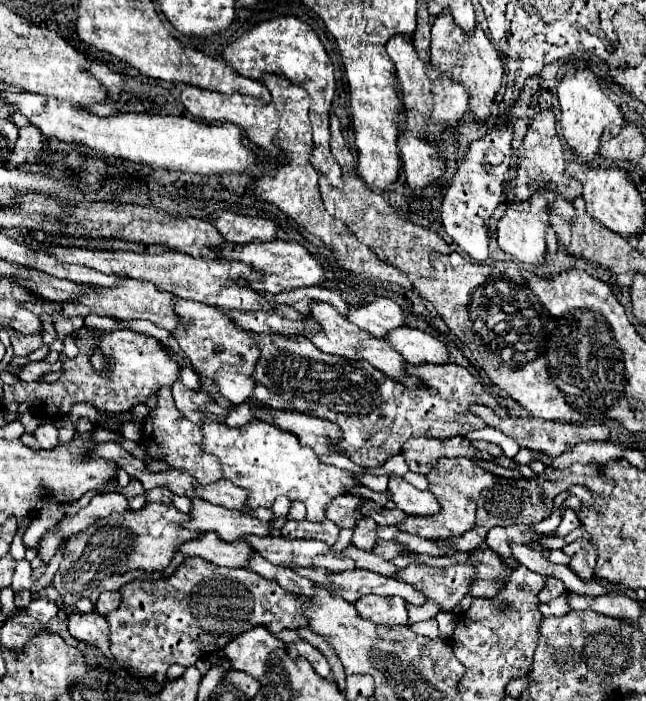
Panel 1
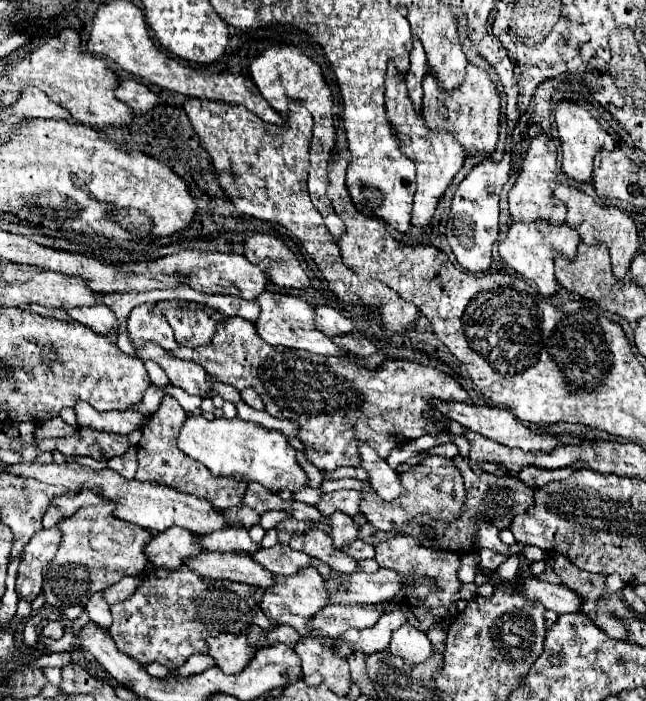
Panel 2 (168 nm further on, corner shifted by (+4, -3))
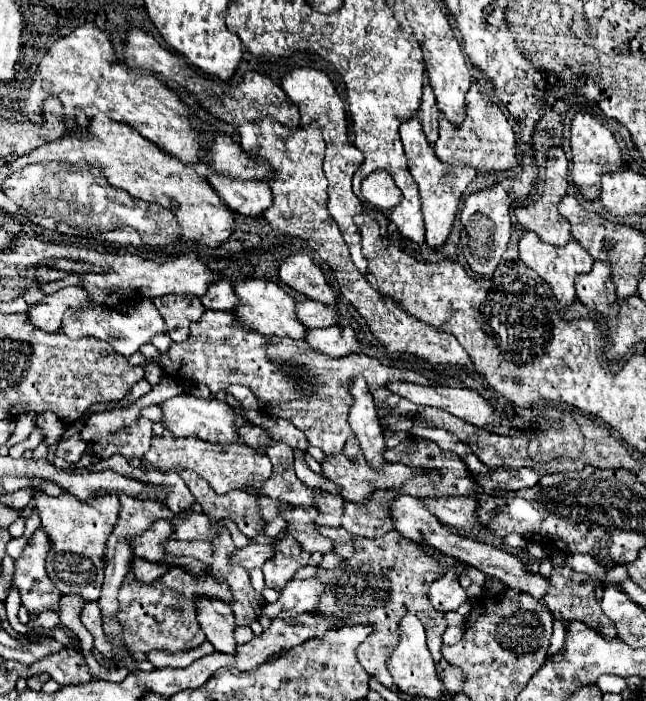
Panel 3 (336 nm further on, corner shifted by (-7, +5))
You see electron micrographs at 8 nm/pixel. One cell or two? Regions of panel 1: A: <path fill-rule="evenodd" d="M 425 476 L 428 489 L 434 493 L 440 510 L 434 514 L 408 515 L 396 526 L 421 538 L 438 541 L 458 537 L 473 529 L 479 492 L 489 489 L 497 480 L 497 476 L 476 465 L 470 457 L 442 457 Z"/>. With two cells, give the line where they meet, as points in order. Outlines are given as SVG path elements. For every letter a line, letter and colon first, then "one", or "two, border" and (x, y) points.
A: one

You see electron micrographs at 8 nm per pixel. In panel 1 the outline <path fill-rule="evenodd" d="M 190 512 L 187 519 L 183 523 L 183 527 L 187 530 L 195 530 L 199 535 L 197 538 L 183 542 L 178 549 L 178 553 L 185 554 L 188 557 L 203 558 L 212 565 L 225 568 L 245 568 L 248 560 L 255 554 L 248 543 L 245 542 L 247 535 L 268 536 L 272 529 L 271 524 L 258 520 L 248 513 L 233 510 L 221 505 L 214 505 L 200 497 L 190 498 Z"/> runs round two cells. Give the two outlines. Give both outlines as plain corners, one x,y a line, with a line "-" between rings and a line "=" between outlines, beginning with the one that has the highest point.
200,497
190,498
190,512
183,523
187,530
198,533
213,532
224,541
240,541
247,535
268,536
271,524
258,520
248,513
214,505
=
213,532
199,533
197,538
183,542
177,552
231,569
247,567
248,560
255,554
245,539
227,542

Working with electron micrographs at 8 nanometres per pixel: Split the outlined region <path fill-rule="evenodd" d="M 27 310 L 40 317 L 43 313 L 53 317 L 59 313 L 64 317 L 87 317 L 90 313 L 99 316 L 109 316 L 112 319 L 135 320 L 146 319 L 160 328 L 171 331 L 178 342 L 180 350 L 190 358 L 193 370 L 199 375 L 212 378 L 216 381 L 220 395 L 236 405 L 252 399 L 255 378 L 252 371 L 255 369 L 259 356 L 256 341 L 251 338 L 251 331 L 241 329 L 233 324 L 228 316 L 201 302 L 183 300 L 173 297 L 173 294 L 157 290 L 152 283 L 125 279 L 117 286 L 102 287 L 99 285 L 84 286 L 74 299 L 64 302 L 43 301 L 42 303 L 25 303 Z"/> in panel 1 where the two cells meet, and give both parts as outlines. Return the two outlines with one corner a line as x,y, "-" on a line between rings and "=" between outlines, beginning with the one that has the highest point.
125,279
117,283
117,286
102,287
99,285
84,286
79,294
76,294
74,299
68,299
64,302
43,301
42,303
28,302
25,303
27,310
40,317
43,313
53,317
59,313
64,317
81,316
87,317
90,313
99,314
99,316
109,316
112,319
119,320
135,320
146,319
154,323
160,328
165,328
167,331
172,331
180,324
179,318
173,314
174,297
173,294
157,290
152,283
=
174,297
173,314
179,318
180,324
171,331
172,336
178,342
180,350
190,358
193,370
199,376
216,381
220,395
229,402
240,405
250,401
256,383
255,378
252,378
252,371
259,356
259,348
251,338
251,331
233,324
217,307
201,302

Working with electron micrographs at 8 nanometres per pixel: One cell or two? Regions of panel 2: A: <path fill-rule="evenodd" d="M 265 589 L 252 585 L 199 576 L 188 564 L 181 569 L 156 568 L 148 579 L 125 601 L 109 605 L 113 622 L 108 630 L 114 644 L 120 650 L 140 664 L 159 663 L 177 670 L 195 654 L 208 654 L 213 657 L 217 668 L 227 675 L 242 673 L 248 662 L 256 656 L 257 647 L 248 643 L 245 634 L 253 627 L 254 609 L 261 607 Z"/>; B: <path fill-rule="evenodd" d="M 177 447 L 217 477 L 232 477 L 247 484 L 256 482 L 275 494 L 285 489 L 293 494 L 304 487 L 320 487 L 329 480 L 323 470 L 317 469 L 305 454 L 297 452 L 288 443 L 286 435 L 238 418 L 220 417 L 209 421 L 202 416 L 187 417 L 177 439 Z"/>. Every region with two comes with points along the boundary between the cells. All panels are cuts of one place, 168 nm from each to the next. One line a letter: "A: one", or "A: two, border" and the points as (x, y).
A: two, border (244, 634), (222, 632), (215, 637), (210, 636), (206, 640), (207, 653)
B: two, border (297, 452), (297, 462), (305, 472), (309, 485)

